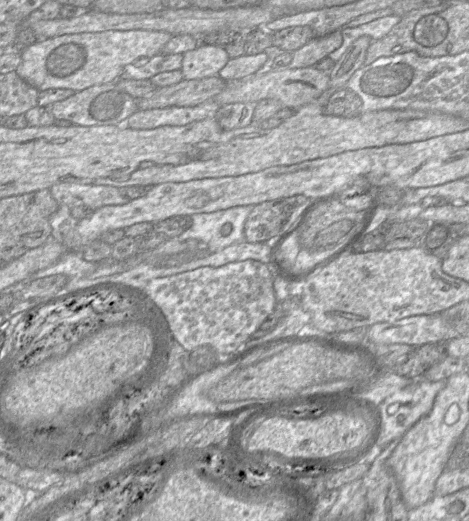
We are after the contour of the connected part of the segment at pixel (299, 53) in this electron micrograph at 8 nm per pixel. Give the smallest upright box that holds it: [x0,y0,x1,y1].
[289,30,342,69]

